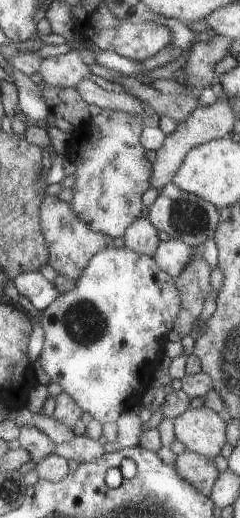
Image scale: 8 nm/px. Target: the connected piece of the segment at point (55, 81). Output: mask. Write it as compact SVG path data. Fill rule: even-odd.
M69 50L65 54L43 58L38 71L42 77L41 82L47 82L54 88L73 88L80 79L89 78L91 75L90 67L83 63L77 50Z

